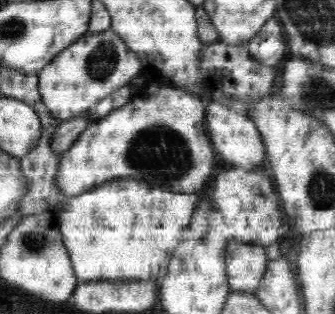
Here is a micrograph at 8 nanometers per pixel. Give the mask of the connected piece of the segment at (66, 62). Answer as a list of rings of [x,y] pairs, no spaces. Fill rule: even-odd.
[[[111,28],[97,33],[87,32],[63,52],[59,52],[40,72],[38,72],[38,92],[45,102],[48,112],[57,121],[67,121],[79,116],[83,111],[91,111],[97,102],[105,99],[117,89],[125,87],[133,77],[140,75],[141,60],[139,56],[127,48],[126,42]]]

